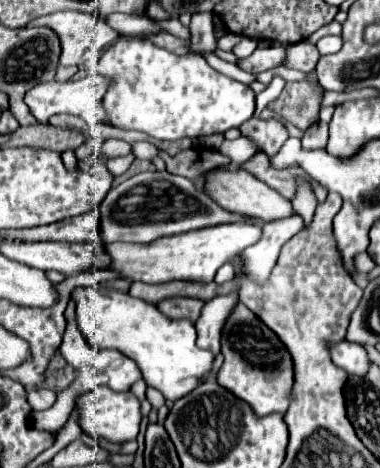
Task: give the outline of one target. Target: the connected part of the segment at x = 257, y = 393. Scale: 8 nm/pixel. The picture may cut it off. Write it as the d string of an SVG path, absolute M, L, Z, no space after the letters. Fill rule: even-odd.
M242 302L236 304L222 328L222 356L224 364L218 370L218 384L246 400L258 416L272 412L284 414L290 402L290 390L294 384L292 358L278 336L262 324L262 320L248 310Z

